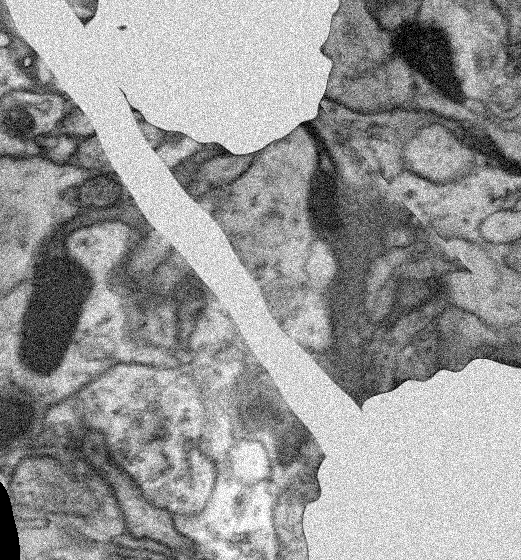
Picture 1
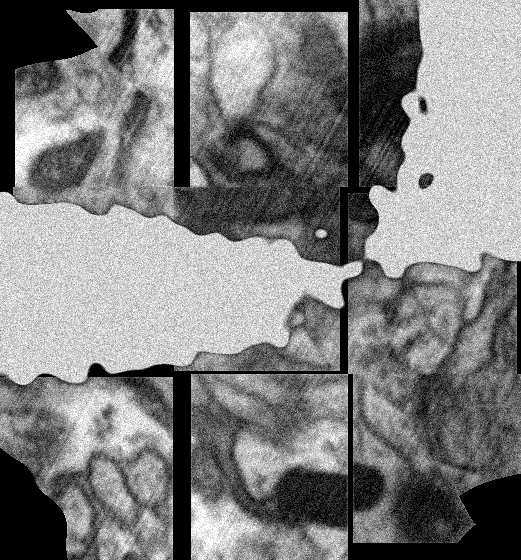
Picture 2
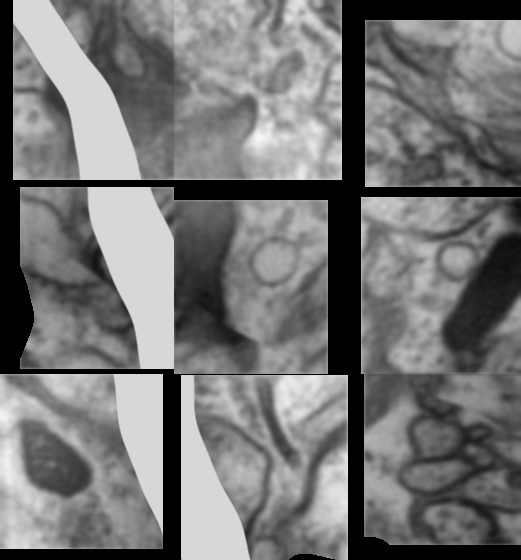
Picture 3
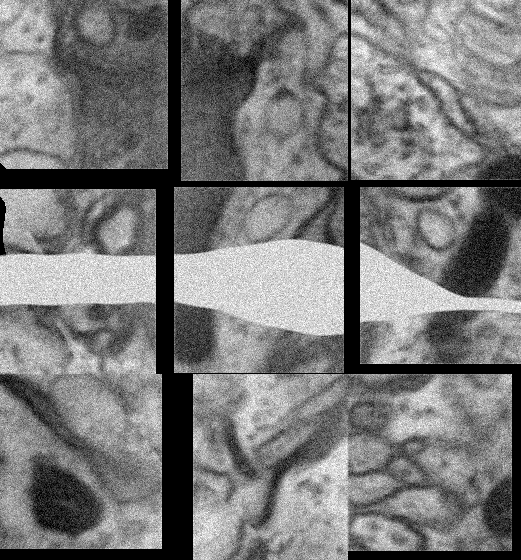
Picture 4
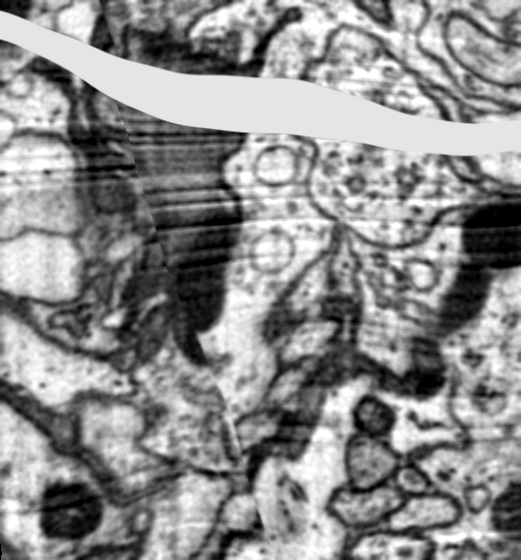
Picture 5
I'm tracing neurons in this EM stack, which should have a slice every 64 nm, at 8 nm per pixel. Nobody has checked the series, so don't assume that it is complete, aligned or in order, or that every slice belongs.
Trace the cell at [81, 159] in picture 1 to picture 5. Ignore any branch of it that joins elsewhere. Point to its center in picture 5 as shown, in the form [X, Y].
[369, 463]

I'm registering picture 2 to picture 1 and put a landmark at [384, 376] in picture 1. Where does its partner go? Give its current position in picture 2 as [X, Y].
[340, 172]

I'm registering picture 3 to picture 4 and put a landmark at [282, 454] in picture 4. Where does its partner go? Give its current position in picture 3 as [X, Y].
[317, 437]

